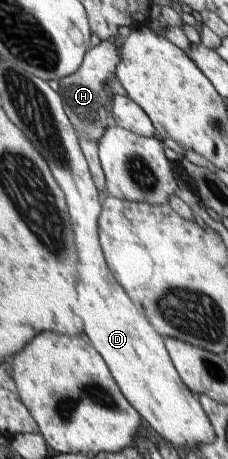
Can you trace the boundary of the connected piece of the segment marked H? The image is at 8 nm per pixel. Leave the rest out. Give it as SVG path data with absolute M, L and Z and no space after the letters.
M118 33L113 40L102 40L95 48L87 50L86 58L83 58L82 66L59 82L59 96L63 102L63 110L69 118L77 134L83 134L81 138L89 138L99 142L104 131L110 126L110 108L105 108L106 97L113 94L107 84L107 80L115 78L115 68L119 64L119 50L123 46L125 36Z

